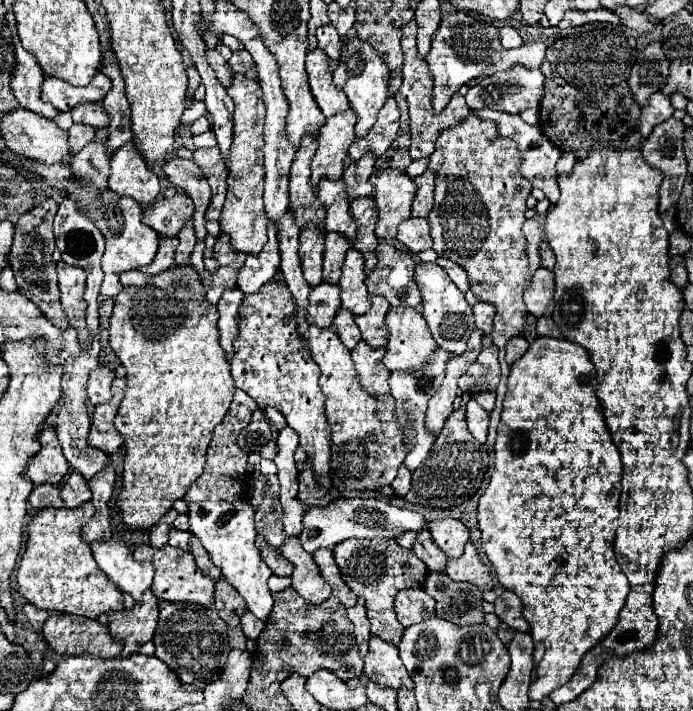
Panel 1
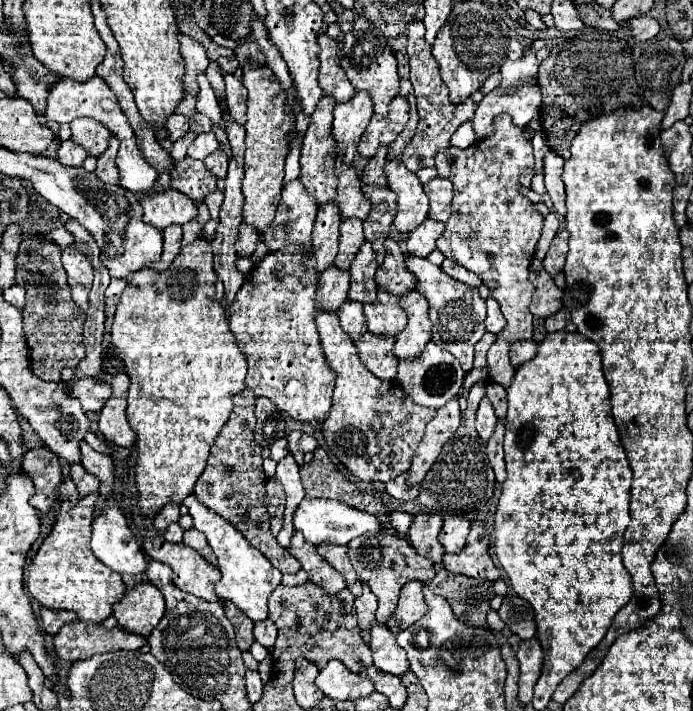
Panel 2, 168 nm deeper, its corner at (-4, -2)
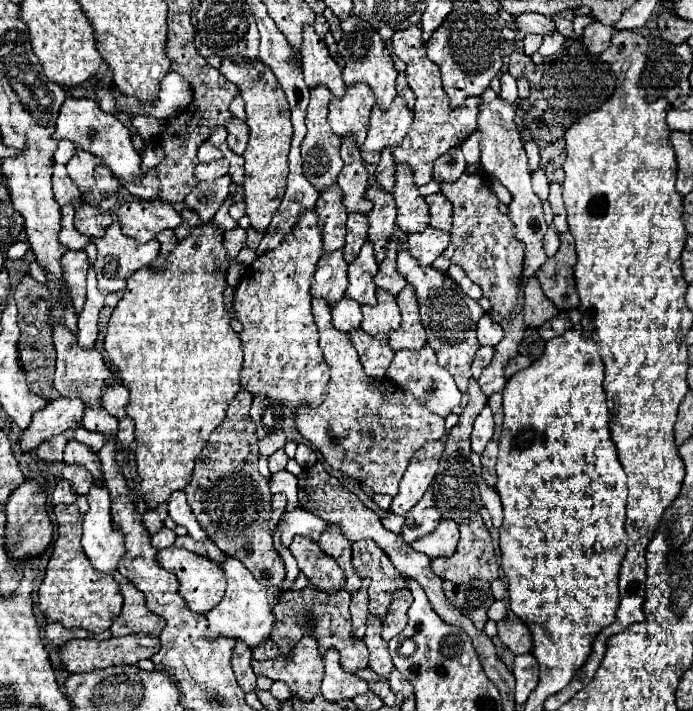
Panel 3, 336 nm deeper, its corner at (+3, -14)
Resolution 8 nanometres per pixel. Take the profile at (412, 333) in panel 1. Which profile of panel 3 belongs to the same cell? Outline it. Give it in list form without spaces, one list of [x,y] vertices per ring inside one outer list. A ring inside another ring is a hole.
[[[407,284],[399,294],[397,294],[397,304],[401,308],[401,326],[389,334],[389,346],[397,352],[397,350],[419,350],[425,346],[427,336],[425,336],[425,328],[419,320],[419,304],[413,292],[413,286]]]

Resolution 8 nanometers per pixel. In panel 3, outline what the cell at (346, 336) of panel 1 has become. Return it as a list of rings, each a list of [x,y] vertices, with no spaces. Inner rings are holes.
[[[343,296],[337,304],[331,306],[331,314],[333,314],[333,326],[341,332],[349,334],[361,324],[361,304],[349,300],[347,296]]]

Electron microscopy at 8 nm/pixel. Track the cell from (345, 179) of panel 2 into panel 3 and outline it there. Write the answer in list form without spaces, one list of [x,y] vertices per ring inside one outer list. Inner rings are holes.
[[[345,136],[341,144],[341,158],[343,158],[343,170],[337,178],[337,184],[343,190],[343,204],[347,212],[369,212],[373,208],[373,202],[365,198],[369,172],[365,168],[365,162],[361,160],[361,150],[357,148],[353,136]]]

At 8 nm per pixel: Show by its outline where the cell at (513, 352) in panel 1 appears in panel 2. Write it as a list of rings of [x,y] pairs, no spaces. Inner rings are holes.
[[[520,340],[516,344],[512,344],[512,352],[510,352],[510,364],[514,368],[518,368],[520,364],[528,362],[530,358],[536,356],[536,342],[534,340]]]

